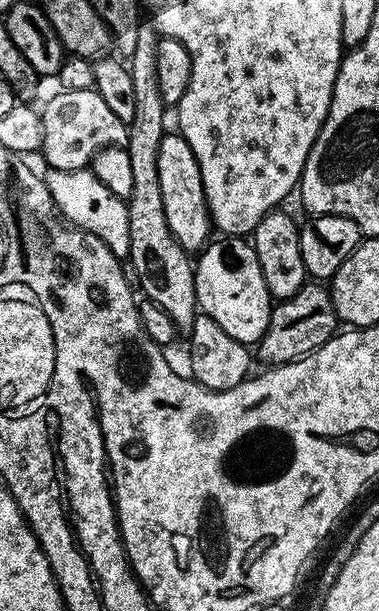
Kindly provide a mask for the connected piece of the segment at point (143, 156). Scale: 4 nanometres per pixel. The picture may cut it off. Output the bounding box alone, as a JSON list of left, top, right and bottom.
[126,22,198,329]

